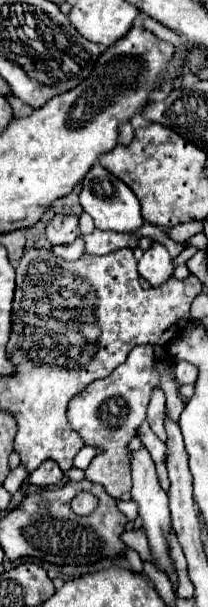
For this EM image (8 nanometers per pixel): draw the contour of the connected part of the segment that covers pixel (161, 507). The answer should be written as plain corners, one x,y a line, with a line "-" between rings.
141,447
139,451
133,451
131,474
131,498
139,503
139,517
143,519
143,527
145,527
147,537
149,537
149,545
151,545
151,553
155,557
155,565
163,573
175,571
173,563
169,559
169,553
167,553
169,551
167,537
169,537
169,525
171,525
171,515
169,515
169,507
167,507
167,493
161,489
157,473
155,473
155,463
153,463
153,459
145,447

